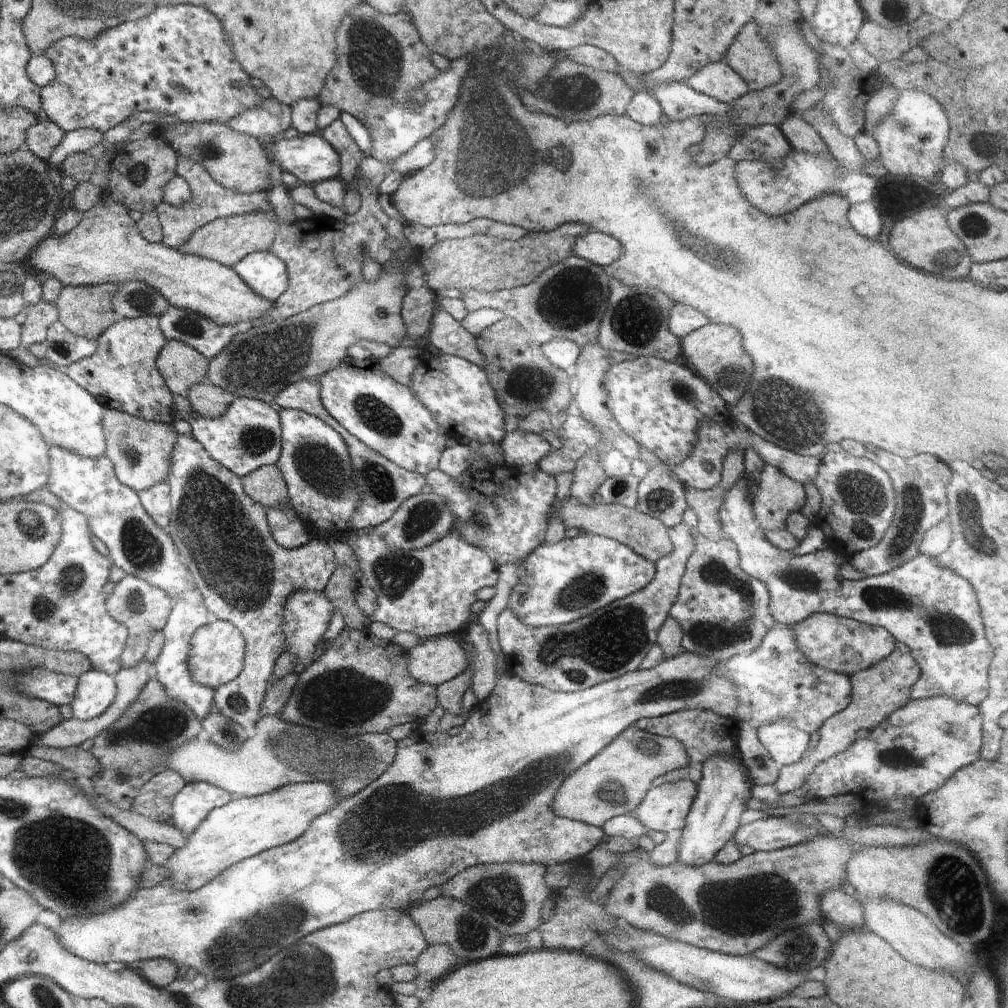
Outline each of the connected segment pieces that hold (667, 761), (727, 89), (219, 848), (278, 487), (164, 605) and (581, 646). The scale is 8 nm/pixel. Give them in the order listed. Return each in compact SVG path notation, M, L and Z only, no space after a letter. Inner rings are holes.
M629 726L610 746L606 746L584 766L567 775L556 792L552 810L559 816L595 827L620 815L628 815L652 788L652 780L668 771L690 767L690 756L674 738L664 738Z
M725 61L711 62L698 69L687 85L718 102L733 103L749 91L744 79Z
M320 782L288 783L272 792L232 799L228 804L214 808L208 816L187 835L186 844L166 861L164 868L170 872L168 880L179 890L193 891L208 884L218 874L238 861L246 860L268 848L292 842L298 838L312 820L338 804L340 794L332 784Z
M264 465L248 476L241 477L244 492L266 511L278 508L280 512L294 512L292 500L281 470L276 465Z
M126 575L116 583L112 593L107 595L108 610L114 620L125 624L129 629L128 640L125 643L124 652L121 655L122 669L132 668L145 658L150 646L150 636L158 630L162 630L166 619L176 600L170 598L162 588L154 588L150 582L138 578L138 576Z
M681 522L667 530L670 542L672 542L672 552L658 558L658 562L655 564L655 575L650 584L626 598L615 600L604 608L574 620L574 622L562 624L562 626L540 626L540 628L524 626L516 618L516 614L506 607L498 616L498 640L501 652L506 656L506 662L510 665L512 672L530 685L540 685L551 691L571 693L638 669L644 656L657 644L657 636L662 624L670 617L669 610L676 602L680 580L686 570L686 562L694 550L694 542L692 542L690 534L697 531L696 527Z

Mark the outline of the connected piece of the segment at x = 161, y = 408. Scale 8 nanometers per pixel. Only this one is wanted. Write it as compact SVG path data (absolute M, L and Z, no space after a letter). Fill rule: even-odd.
M159 316L120 318L97 339L96 352L92 356L72 363L64 371L86 392L93 394L106 410L116 409L147 421L171 424L174 399L156 366L166 341L160 330Z

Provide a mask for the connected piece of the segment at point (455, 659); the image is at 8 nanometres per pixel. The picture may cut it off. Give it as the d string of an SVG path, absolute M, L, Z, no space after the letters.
M454 635L425 639L408 651L408 672L414 680L436 688L469 668L466 650Z

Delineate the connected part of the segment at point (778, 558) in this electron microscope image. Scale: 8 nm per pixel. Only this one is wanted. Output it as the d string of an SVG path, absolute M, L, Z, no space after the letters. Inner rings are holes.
M760 473L745 474L734 486L726 488L722 492L722 506L718 512L718 520L724 531L725 538L734 543L738 551L738 566L742 572L747 572L756 580L760 580L769 594L770 616L780 624L796 624L804 622L806 618L814 614L826 613L842 618L857 620L861 623L885 628L895 640L906 644L910 648L910 654L916 658L920 664L922 676L916 680L910 688L908 702L912 700L922 700L930 696L948 696L954 698L956 702L964 702L970 706L978 706L986 694L988 694L988 684L986 684L986 668L992 658L992 648L984 640L984 630L982 630L982 620L980 620L980 610L976 602L976 594L972 586L962 580L956 572L950 572L946 568L940 568L934 558L928 558L924 554L919 554L916 558L894 567L886 574L864 577L857 581L845 581L837 576L838 555L834 554L832 548L819 549L820 552L808 554L795 554L794 551L784 550L774 546L756 520L753 500L756 494L758 482L748 484L748 478L758 478Z

